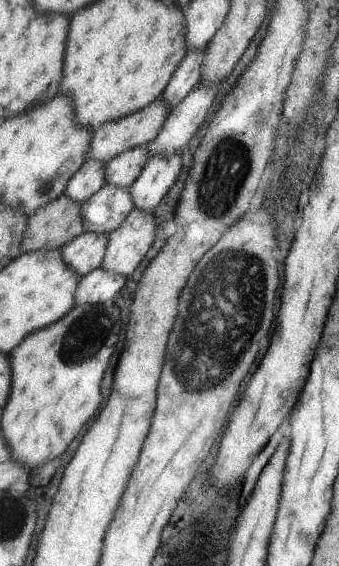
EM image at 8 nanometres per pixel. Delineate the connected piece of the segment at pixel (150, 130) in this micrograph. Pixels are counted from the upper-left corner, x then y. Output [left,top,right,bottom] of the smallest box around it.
[86,97,171,164]

